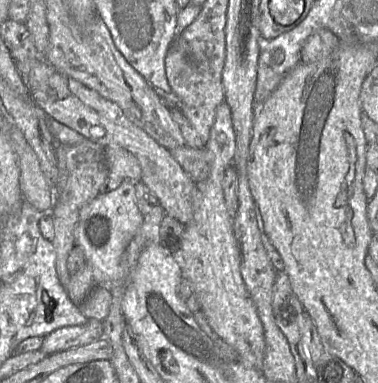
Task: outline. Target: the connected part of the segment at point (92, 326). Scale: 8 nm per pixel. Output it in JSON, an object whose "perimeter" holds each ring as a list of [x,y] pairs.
{"perimeter":[[[88,319],[82,325],[59,328],[44,337],[40,351],[47,356],[103,338],[103,322]]]}

